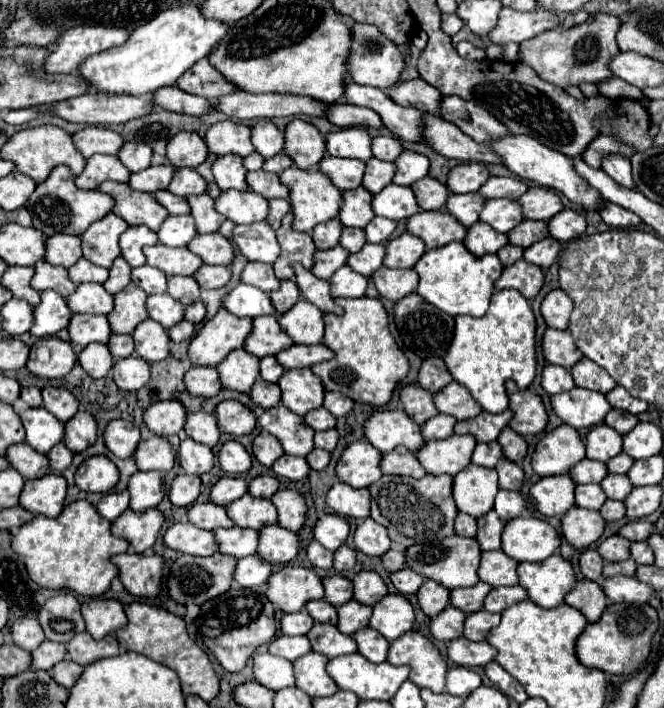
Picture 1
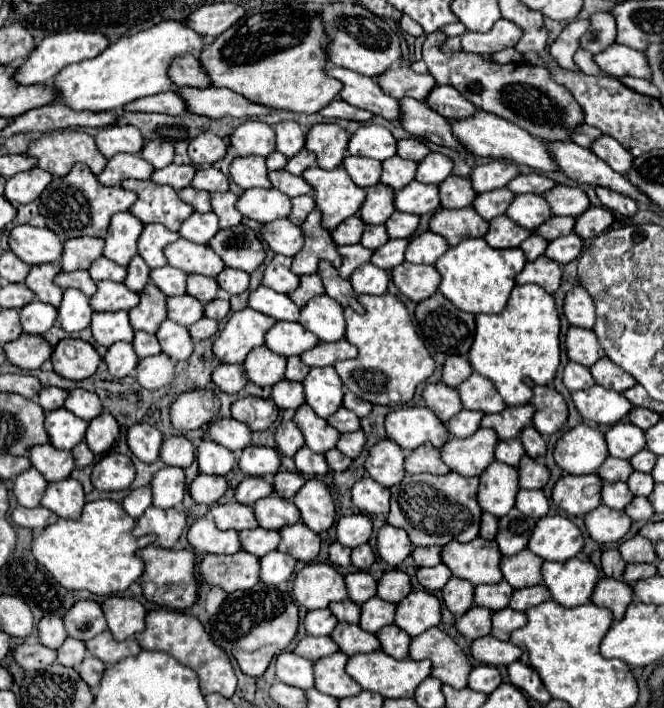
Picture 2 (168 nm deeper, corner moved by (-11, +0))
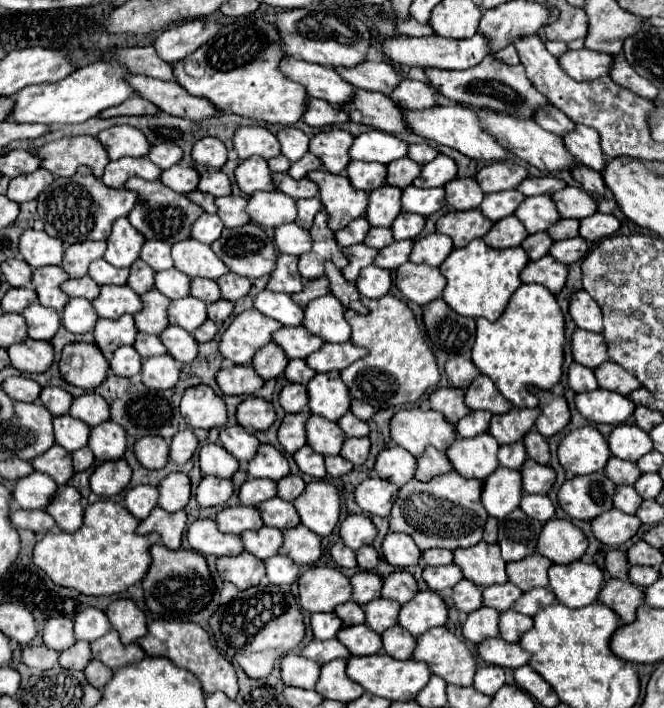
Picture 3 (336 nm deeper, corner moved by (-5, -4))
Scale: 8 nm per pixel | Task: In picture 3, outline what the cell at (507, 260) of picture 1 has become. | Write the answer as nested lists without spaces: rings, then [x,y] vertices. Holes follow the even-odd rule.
[[[535,233],[535,235],[529,235],[521,247],[525,247],[525,253],[529,255],[531,261],[537,261],[549,253],[551,245],[553,245],[553,239],[547,233]]]

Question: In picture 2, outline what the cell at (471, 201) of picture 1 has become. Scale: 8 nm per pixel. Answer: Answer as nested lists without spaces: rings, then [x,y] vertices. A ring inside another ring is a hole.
[[[499,189],[499,191],[489,191],[489,193],[479,193],[475,197],[475,201],[471,203],[471,207],[485,219],[485,221],[491,221],[499,215],[505,213],[507,205],[513,201],[513,193],[509,189]]]

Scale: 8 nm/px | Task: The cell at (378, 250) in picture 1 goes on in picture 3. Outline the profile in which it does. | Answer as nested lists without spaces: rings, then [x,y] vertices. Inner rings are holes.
[[[405,239],[405,241],[395,241],[387,247],[383,247],[375,259],[377,267],[385,267],[385,269],[397,269],[399,265],[409,261],[409,253],[413,249],[413,241]]]

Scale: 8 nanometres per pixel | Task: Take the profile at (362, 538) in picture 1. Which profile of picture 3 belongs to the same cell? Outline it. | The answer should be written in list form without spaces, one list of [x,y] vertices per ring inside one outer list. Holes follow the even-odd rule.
[[[389,533],[383,541],[383,557],[393,567],[411,567],[421,559],[421,549],[405,533]]]

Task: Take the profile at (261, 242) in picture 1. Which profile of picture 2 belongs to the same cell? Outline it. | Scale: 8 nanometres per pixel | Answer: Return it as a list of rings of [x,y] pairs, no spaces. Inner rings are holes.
[[[275,219],[259,229],[263,241],[275,255],[293,257],[303,247],[301,229],[295,227],[289,219]]]

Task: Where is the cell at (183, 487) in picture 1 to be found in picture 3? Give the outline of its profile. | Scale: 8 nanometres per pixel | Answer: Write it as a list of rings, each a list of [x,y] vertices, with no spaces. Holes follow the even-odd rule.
[[[203,477],[203,481],[197,487],[197,503],[201,507],[219,507],[219,505],[225,505],[231,495],[233,495],[231,479]]]

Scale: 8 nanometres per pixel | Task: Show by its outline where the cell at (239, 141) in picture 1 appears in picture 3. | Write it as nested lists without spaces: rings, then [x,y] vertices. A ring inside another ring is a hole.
[[[259,125],[239,127],[233,135],[233,147],[239,153],[239,159],[249,159],[253,155],[273,159],[281,153],[281,145],[275,139],[275,135]]]

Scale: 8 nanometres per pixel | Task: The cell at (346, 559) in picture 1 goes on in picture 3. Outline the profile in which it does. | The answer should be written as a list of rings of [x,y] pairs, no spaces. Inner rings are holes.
[[[365,545],[357,551],[357,563],[359,563],[359,569],[363,571],[371,571],[377,567],[379,563],[379,553],[371,547],[371,545]]]

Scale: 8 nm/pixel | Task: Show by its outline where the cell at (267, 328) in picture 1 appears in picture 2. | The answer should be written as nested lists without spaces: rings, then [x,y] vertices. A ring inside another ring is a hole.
[[[277,321],[271,327],[271,331],[267,331],[265,337],[265,345],[283,357],[301,355],[303,351],[315,347],[317,343],[319,339],[311,331],[307,331],[299,323],[289,323],[289,321]]]

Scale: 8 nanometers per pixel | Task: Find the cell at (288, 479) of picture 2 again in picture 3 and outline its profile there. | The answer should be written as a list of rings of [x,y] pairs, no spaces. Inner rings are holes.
[[[287,475],[277,483],[279,489],[279,497],[285,501],[295,501],[303,489],[305,489],[305,481],[299,475]]]

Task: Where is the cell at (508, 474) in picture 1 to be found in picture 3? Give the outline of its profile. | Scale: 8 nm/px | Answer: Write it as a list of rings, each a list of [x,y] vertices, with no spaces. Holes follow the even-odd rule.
[[[527,459],[521,469],[523,491],[525,493],[549,493],[555,483],[555,471],[549,465],[539,465],[533,459]]]

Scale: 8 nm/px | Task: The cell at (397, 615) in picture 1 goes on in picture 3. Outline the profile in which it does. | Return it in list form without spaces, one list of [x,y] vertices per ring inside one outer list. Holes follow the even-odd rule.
[[[419,591],[409,603],[401,607],[399,625],[413,637],[423,635],[427,629],[447,623],[447,605],[439,593]]]

